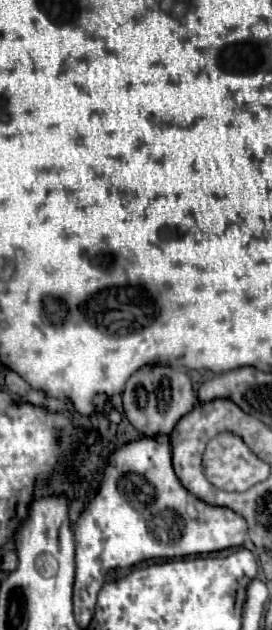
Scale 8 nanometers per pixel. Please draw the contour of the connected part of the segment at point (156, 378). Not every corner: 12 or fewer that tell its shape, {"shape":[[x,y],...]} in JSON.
{"shape":[[144,366],[124,414],[144,436],[170,434],[196,396],[186,374]]}

